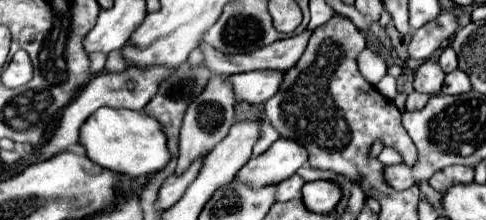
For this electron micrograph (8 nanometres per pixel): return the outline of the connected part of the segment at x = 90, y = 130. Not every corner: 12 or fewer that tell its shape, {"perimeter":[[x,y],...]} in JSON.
{"perimeter":[[99,108],[79,144],[95,164],[133,178],[171,160],[145,112]]}

